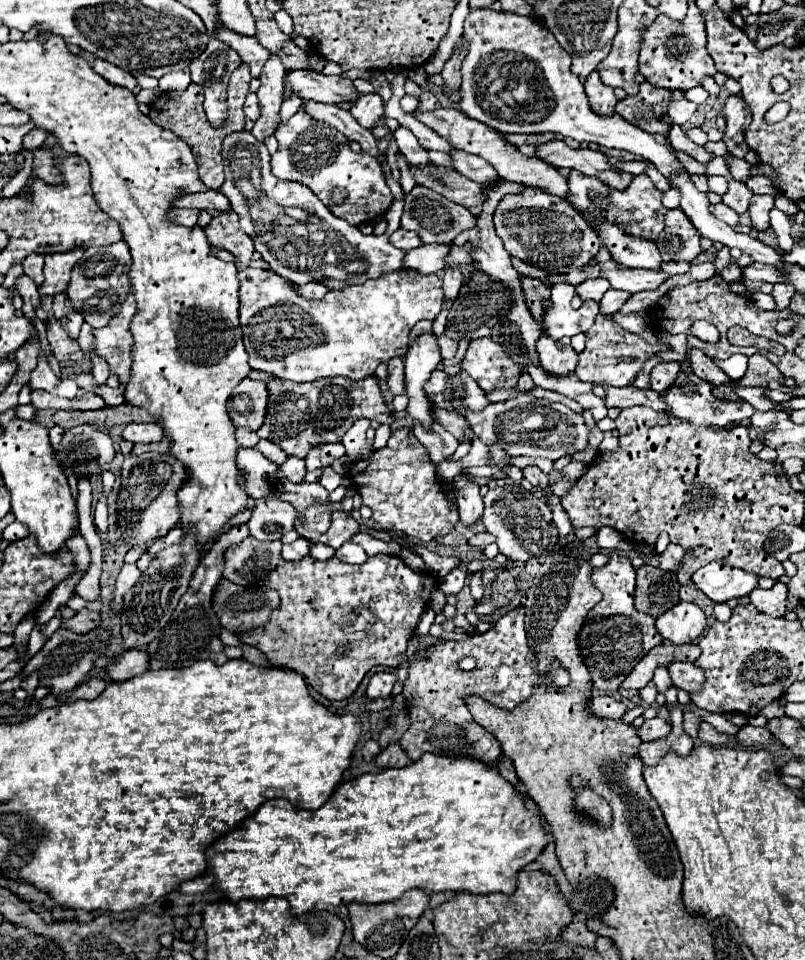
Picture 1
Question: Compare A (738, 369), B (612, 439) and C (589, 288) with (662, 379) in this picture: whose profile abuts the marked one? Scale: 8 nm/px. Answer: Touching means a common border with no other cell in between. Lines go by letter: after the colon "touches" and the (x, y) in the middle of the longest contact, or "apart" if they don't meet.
A: apart
B: apart
C: apart

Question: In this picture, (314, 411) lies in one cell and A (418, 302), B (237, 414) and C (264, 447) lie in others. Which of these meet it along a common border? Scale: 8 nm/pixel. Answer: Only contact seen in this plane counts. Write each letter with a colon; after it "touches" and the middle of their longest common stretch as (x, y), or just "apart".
A: touches (323, 377)
B: touches (266, 406)
C: touches (275, 444)

